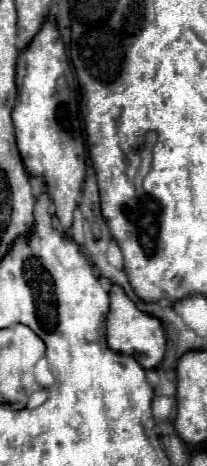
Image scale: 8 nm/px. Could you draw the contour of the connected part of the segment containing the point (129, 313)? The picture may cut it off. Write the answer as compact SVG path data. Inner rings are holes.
M112 285L110 287L110 313L108 313L108 331L106 331L106 337L108 337L110 349L114 349L118 353L134 355L144 369L158 367L158 363L164 357L166 337L164 337L162 321L158 317L150 315L150 313L140 311L134 305L134 301L124 293L124 289L120 285Z

